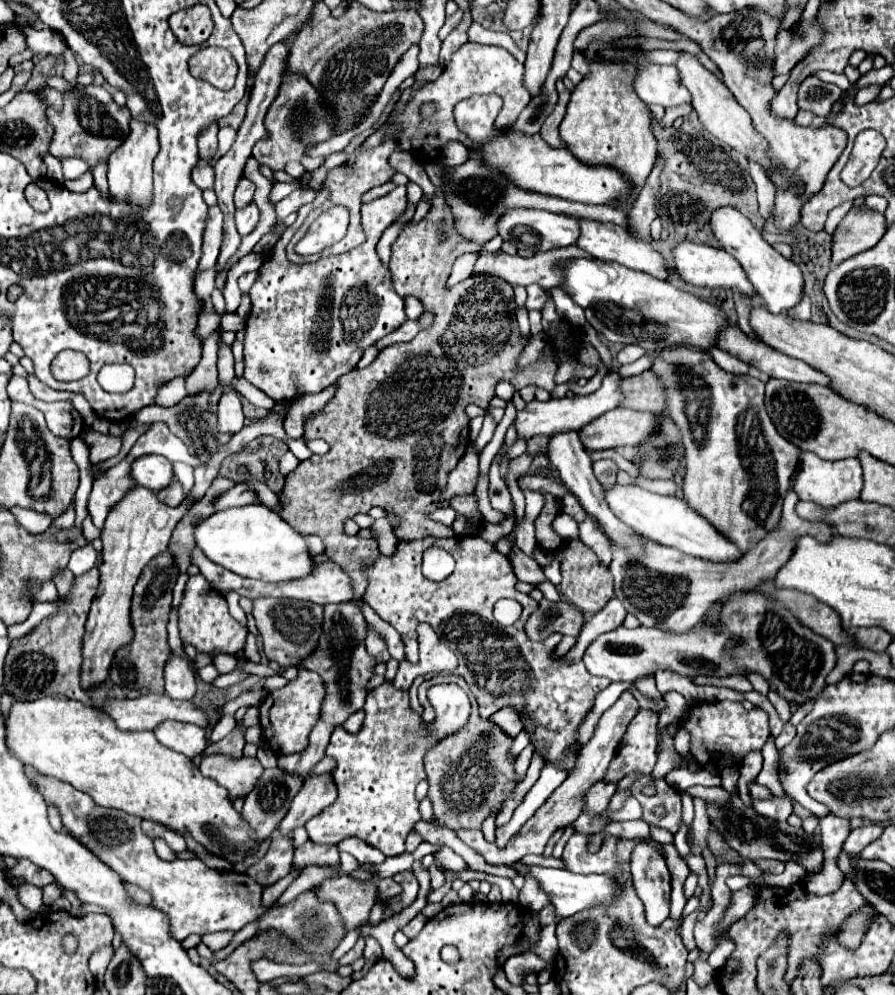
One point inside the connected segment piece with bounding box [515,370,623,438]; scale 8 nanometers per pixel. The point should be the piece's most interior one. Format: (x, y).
(553, 417)

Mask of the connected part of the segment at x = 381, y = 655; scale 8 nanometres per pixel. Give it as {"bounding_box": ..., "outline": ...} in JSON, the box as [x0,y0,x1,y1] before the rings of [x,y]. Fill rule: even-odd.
{"bounding_box":[367,628,391,662],"outline":[[[369,628],[369,636],[367,636],[367,652],[375,658],[375,662],[387,662],[391,658],[383,638],[377,632],[373,632],[371,628]]]}

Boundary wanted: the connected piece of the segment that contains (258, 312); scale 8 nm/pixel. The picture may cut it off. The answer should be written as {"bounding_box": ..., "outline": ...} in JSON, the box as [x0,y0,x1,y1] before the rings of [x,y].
{"bounding_box":[245,186,407,402],"outline":[[[397,186],[389,194],[363,204],[363,228],[367,234],[367,242],[359,248],[353,248],[339,256],[321,258],[315,264],[293,264],[285,256],[285,246],[289,244],[291,236],[299,230],[303,224],[303,218],[309,214],[309,208],[315,208],[321,204],[321,194],[311,202],[305,204],[293,226],[289,226],[283,234],[277,246],[273,248],[271,258],[263,260],[259,268],[259,278],[251,286],[251,302],[253,310],[245,322],[245,378],[257,386],[261,392],[265,392],[275,402],[283,400],[297,400],[307,394],[315,394],[337,382],[343,374],[353,370],[357,362],[361,360],[363,352],[373,346],[377,340],[381,340],[385,334],[393,332],[405,322],[405,310],[403,310],[403,298],[395,292],[391,272],[387,266],[383,266],[379,254],[375,252],[375,246],[383,234],[383,230],[395,222],[399,214],[403,214],[407,198],[405,198],[405,186]]]}

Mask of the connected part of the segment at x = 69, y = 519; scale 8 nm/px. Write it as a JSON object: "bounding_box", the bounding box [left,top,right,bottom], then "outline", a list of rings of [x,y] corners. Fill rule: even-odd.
{"bounding_box":[53,504,75,528],"outline":[[[71,504],[69,510],[67,510],[67,514],[59,516],[53,524],[59,528],[71,528],[75,524],[75,504]]]}

